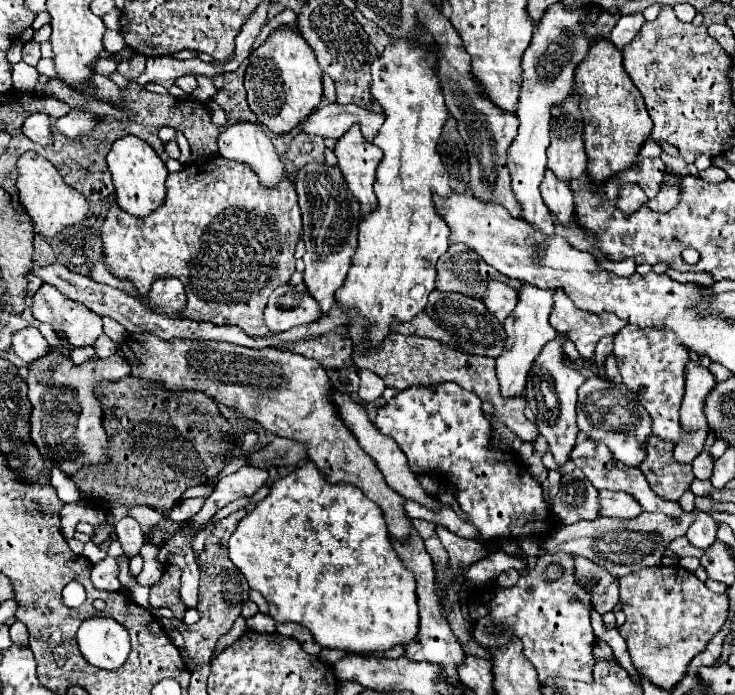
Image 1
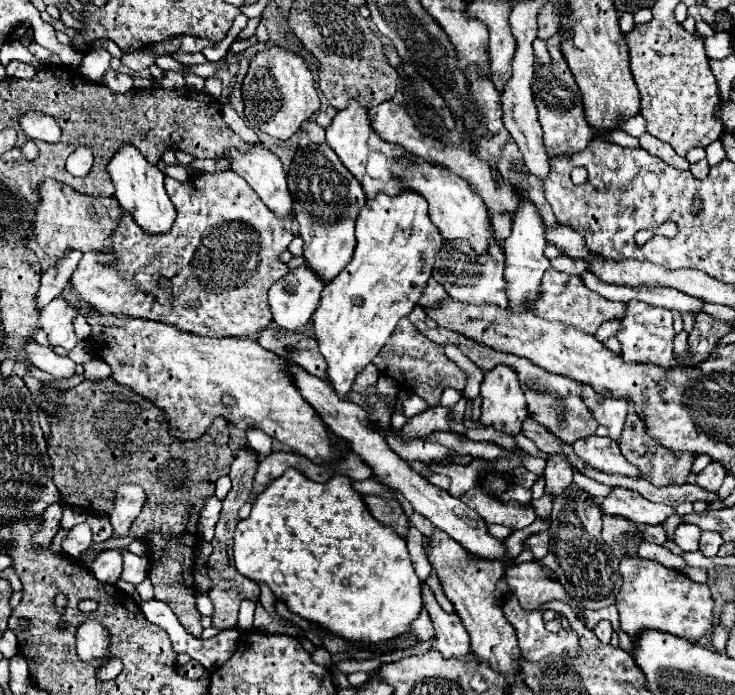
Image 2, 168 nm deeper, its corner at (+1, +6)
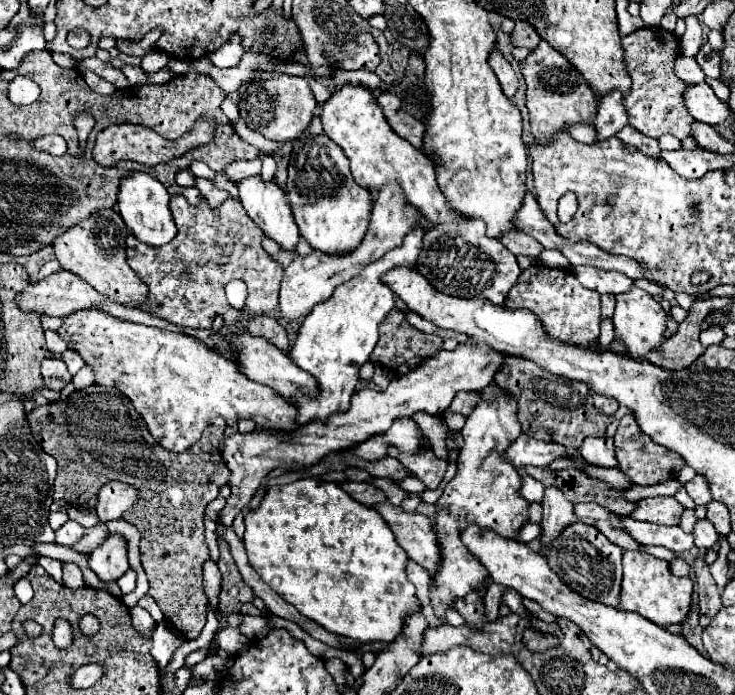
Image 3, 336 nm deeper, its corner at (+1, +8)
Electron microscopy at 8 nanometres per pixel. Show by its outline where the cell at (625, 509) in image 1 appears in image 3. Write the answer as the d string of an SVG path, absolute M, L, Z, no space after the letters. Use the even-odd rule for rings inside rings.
M655 496L637 502L637 510L631 514L631 518L663 526L677 526L683 510L685 508L673 496Z

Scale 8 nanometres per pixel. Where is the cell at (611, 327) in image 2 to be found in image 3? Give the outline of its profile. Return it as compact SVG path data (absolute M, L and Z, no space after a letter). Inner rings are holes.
M613 294L601 296L601 316L611 318L613 312L615 312L615 296Z

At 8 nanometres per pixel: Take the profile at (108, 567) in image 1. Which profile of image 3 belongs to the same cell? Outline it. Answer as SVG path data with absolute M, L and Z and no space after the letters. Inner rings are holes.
M109 534L105 542L89 556L89 568L103 584L119 580L129 570L127 540L121 534Z

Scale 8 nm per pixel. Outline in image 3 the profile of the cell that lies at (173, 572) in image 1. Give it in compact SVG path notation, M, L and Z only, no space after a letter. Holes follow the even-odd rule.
M93 384L85 390L75 390L69 398L53 402L49 406L35 408L27 414L33 438L37 444L57 460L57 478L53 484L53 498L65 500L71 506L91 506L97 490L111 480L131 484L139 496L135 506L125 512L125 520L139 528L141 532L141 564L149 578L149 596L159 604L167 622L185 638L193 640L201 634L207 622L207 598L201 592L201 566L209 560L209 548L203 534L203 512L205 506L219 496L219 486L227 484L229 468L225 468L221 458L221 440L225 438L225 418L219 418L219 426L207 426L203 438L199 438L189 450L173 454L157 444L149 434L143 418L137 414L129 398L119 390Z

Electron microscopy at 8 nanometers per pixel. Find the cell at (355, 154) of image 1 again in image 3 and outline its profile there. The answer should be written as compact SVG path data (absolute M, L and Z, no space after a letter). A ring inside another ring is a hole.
M345 84L335 90L331 98L321 106L321 122L325 134L343 148L345 156L351 160L351 172L359 186L369 190L379 190L387 182L397 182L407 200L419 208L419 212L433 224L441 222L463 222L465 218L453 212L437 186L437 176L433 162L417 148L409 146L401 136L397 136L385 122L385 114L377 104L371 88L363 84Z

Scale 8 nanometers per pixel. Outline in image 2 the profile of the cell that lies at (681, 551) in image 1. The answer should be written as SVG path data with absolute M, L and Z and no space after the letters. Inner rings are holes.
M661 524L659 526L643 526L643 532L645 532L645 540L649 540L649 542L655 542L655 544L667 542L667 532Z

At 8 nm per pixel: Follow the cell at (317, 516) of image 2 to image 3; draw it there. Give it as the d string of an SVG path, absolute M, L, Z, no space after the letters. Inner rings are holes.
M305 478L287 486L269 488L259 508L245 514L243 542L249 562L261 580L303 616L319 622L327 632L357 642L393 642L401 634L403 616L419 604L405 574L409 558L395 542L387 522L373 508L349 498L335 482Z

